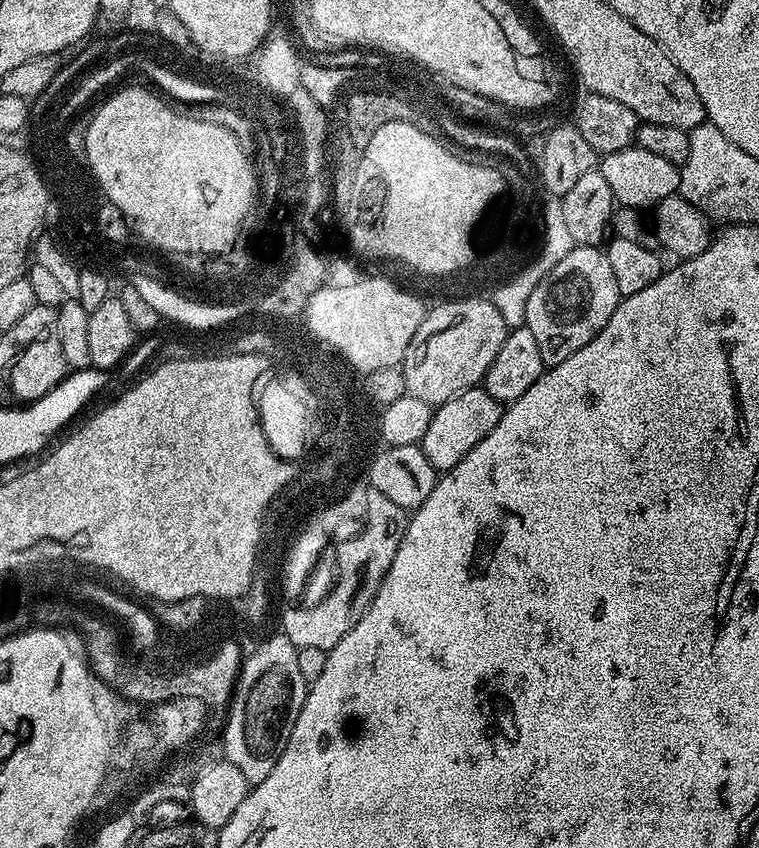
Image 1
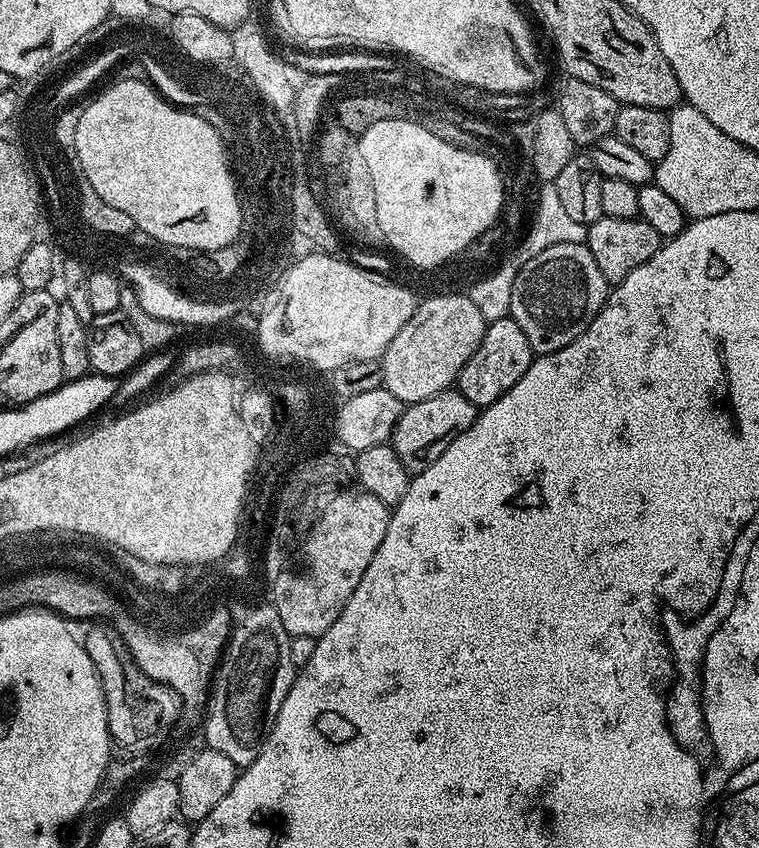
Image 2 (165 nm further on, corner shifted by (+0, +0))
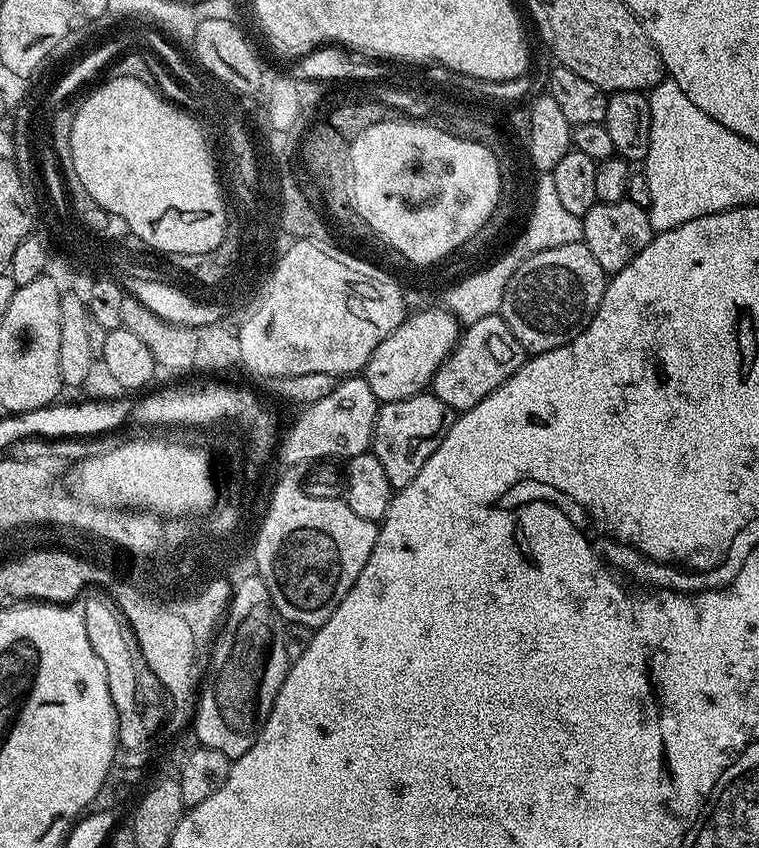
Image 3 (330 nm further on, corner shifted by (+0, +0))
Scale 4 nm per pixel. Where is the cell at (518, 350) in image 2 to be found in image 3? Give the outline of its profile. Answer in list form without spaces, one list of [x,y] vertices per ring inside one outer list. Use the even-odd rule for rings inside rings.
[[[497,314],[478,318],[478,322],[467,325],[461,331],[456,347],[432,375],[430,391],[432,395],[442,398],[442,402],[446,402],[446,406],[450,406],[457,413],[465,412],[478,406],[482,398],[498,390],[502,382],[510,379],[524,365],[525,359],[526,353],[522,342],[514,338],[503,316]]]

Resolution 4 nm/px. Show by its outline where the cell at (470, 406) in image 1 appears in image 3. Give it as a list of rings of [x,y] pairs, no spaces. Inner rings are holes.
[[[428,390],[405,400],[379,405],[370,450],[376,455],[378,462],[382,462],[382,470],[386,470],[386,478],[392,483],[393,489],[405,488],[418,474],[418,470],[422,470],[426,458],[430,458],[430,454],[438,450],[453,419],[454,410]]]

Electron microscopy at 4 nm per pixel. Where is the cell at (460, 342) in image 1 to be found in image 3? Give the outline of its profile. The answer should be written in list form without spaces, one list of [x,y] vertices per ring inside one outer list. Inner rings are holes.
[[[443,307],[424,308],[421,312],[405,315],[404,321],[370,354],[368,364],[362,369],[365,382],[377,401],[389,404],[416,396],[432,383],[432,375],[440,364],[452,353],[460,339],[462,325],[451,312]]]

